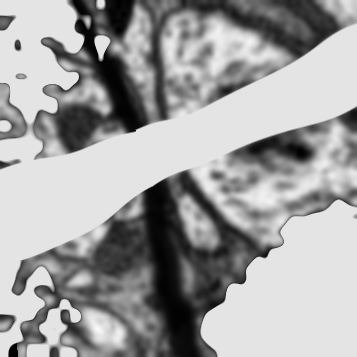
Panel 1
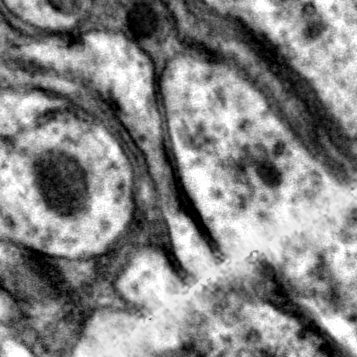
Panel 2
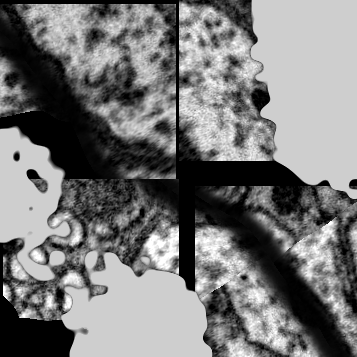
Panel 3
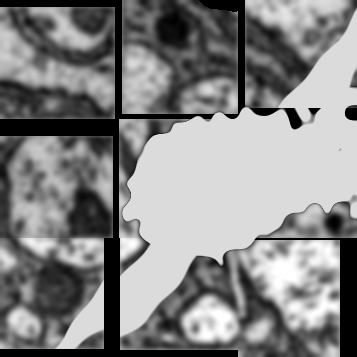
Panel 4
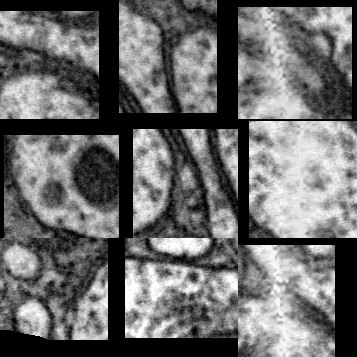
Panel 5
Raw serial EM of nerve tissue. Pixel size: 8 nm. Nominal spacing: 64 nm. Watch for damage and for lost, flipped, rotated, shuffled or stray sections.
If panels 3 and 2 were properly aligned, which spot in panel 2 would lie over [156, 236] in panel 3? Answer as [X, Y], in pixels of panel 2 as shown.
[99, 324]

